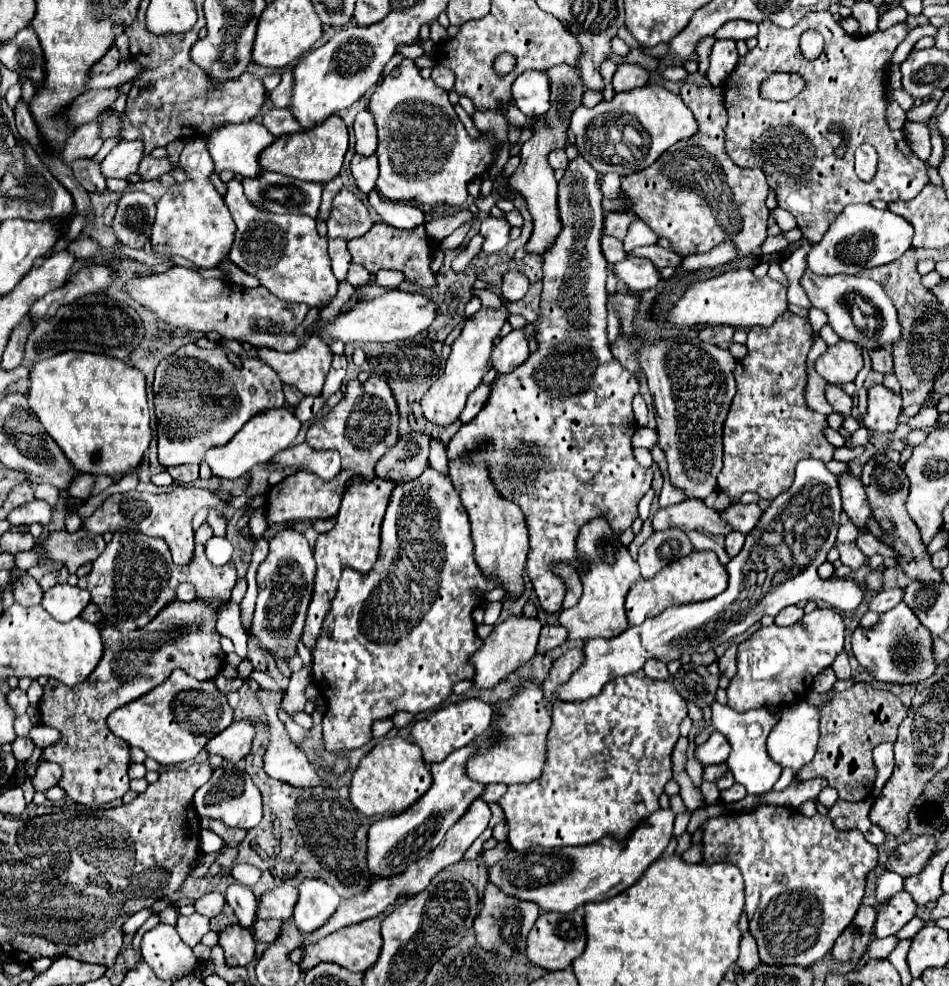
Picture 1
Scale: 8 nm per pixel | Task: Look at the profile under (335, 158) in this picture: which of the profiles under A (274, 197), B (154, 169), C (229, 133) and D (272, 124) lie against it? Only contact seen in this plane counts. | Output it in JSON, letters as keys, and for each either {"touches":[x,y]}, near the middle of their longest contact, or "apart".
{"A":{"touches":[291,176]},"B":"apart","C":{"touches":[261,151]},"D":{"touches":[288,132]}}

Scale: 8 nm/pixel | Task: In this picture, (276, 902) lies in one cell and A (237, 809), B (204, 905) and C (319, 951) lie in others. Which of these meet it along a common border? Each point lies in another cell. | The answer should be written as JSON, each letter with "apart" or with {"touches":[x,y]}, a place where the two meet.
{"A":"apart","B":"apart","C":"apart"}

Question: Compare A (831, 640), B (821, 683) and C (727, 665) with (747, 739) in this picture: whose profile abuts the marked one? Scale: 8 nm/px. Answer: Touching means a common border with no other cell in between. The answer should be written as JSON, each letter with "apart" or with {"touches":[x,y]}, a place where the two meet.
{"A":{"touches":[751,709]},"B":"apart","C":"apart"}

